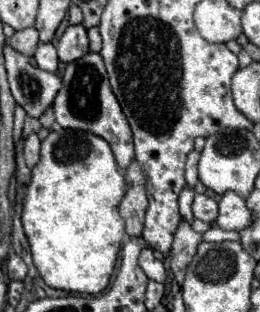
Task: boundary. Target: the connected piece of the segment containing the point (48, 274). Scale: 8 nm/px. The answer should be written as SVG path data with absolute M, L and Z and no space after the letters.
M58 130L50 132L42 142L40 162L32 168L32 180L26 188L22 206L22 224L32 250L34 266L42 280L56 290L68 294L100 294L110 284L118 250L126 238L124 220L118 212L118 204L124 198L126 180L118 168L108 142L92 132L82 130Z

